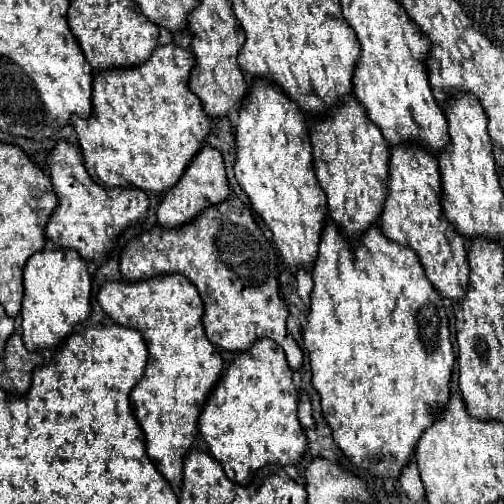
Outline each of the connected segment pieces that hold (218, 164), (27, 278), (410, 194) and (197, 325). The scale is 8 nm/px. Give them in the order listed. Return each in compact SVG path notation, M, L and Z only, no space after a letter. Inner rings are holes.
M204 145L194 159L190 161L190 165L186 167L186 171L182 173L182 177L178 179L178 183L174 187L170 187L168 191L164 191L156 215L158 215L158 223L160 225L168 225L170 229L176 225L184 225L186 221L190 221L196 213L200 213L200 209L206 209L208 205L220 203L224 199L230 197L230 187L226 181L226 171L224 171L224 161L222 161L222 153L210 145Z
M42 249L24 267L22 337L28 351L52 349L62 343L78 321L90 315L92 277L88 263L74 249Z
M400 145L390 151L390 193L386 197L386 205L380 217L380 231L392 239L398 245L410 247L424 271L428 281L434 285L434 289L442 295L448 297L454 303L460 303L466 297L468 281L470 281L470 265L468 265L468 251L466 251L466 241L460 237L452 225L448 225L448 219L442 213L440 207L440 193L442 193L442 181L440 181L440 171L438 171L438 159L432 153L424 153L424 149L414 149L412 145Z
M158 275L152 279L142 279L134 283L126 281L110 281L104 283L96 295L104 313L118 325L132 327L140 331L148 345L148 363L144 369L144 377L136 383L130 393L130 407L146 435L146 453L156 465L156 469L174 485L180 485L180 469L184 453L192 447L194 437L198 435L198 415L204 407L204 401L212 387L216 385L218 377L222 375L224 361L218 349L208 341L202 327L202 313L204 305L198 295L198 289L182 275Z

